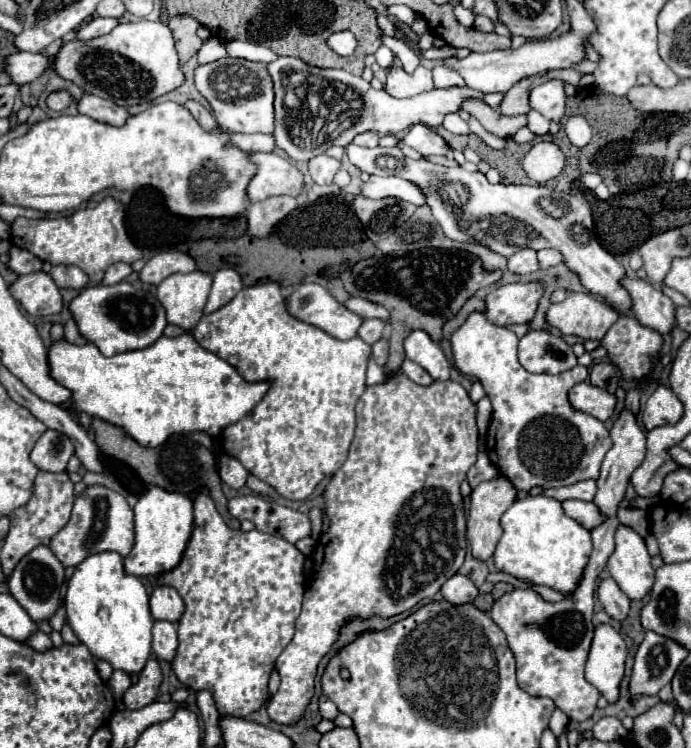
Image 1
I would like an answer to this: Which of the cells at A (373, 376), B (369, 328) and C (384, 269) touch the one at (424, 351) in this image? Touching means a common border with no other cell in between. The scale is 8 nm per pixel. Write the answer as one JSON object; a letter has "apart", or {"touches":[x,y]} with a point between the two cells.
{"A":"apart","B":"apart","C":{"touches":[415,330]}}

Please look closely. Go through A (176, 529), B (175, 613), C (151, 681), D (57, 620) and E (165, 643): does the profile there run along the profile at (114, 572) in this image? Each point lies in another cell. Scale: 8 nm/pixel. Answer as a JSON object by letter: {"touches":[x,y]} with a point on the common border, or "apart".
{"A":{"touches":[129,574]},"B":{"touches":[150,609]},"C":{"touches":[145,664]},"D":{"touches":[66,611]},"E":{"touches":[151,638]}}

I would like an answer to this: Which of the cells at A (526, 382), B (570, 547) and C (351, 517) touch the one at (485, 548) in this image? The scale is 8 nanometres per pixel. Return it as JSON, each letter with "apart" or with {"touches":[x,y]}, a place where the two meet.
{"A":{"touches":[509,480]},"B":{"touches":[502,527]},"C":{"touches":[465,529]}}

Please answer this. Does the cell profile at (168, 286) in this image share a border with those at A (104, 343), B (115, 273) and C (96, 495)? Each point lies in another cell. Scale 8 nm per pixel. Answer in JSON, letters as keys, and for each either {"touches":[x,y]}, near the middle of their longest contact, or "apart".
{"A":{"touches":[162,306]},"B":"apart","C":"apart"}

